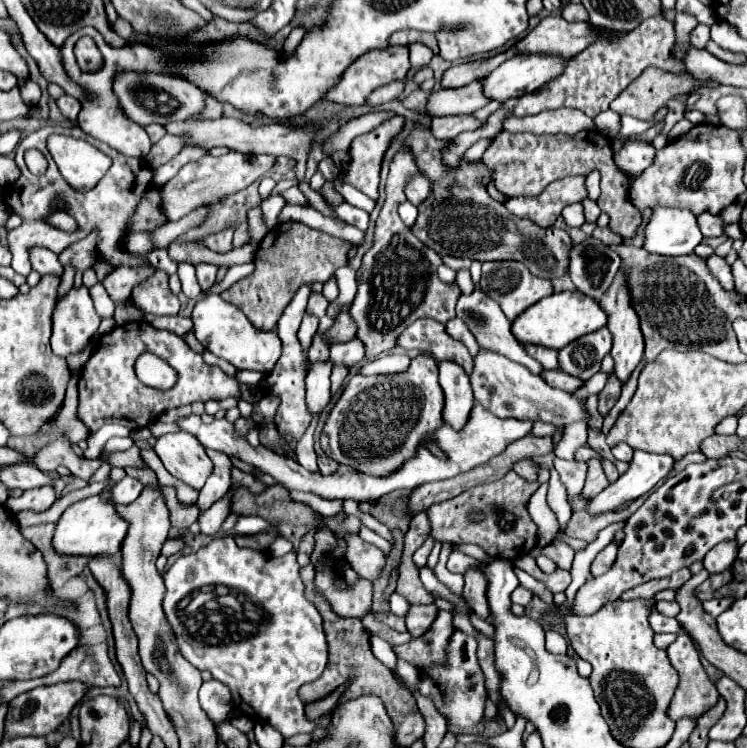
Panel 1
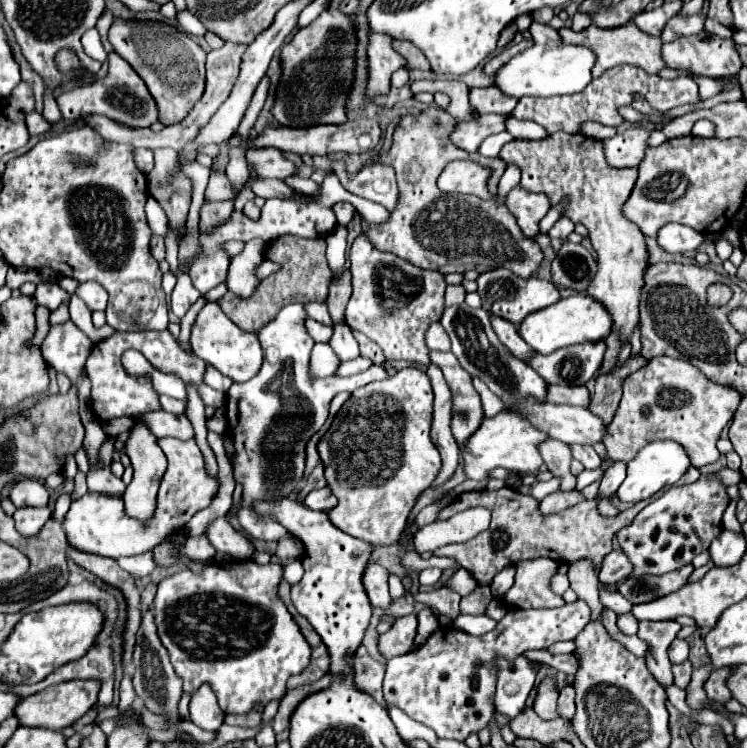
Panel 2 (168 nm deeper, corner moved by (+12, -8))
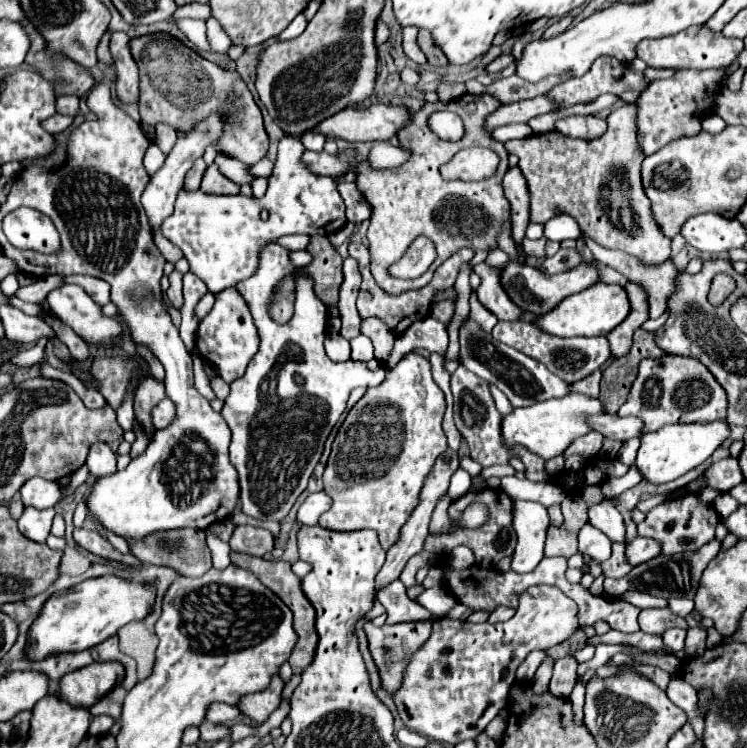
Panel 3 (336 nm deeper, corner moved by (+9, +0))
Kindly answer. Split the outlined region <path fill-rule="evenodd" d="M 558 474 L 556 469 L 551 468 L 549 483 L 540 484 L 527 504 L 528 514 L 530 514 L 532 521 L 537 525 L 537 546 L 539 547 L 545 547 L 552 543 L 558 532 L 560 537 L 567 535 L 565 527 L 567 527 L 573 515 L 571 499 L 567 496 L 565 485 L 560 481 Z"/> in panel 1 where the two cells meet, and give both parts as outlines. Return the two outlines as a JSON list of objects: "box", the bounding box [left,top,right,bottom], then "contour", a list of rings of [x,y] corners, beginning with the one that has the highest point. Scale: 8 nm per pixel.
[{"box":[547,469,573,537],"contour":[[[550,469],[547,503],[550,509],[552,509],[552,511],[556,514],[556,518],[558,519],[557,521],[560,523],[560,537],[564,537],[564,535],[567,535],[565,527],[567,527],[568,522],[570,522],[573,512],[571,499],[567,496],[567,491],[564,488],[565,485],[562,481],[560,481],[558,474],[559,473],[556,469]]]},{"box":[527,483,560,547],"contour":[[[549,483],[540,484],[527,504],[528,514],[537,525],[537,546],[539,547],[552,543],[560,527],[556,514],[547,503],[548,489]]]}]

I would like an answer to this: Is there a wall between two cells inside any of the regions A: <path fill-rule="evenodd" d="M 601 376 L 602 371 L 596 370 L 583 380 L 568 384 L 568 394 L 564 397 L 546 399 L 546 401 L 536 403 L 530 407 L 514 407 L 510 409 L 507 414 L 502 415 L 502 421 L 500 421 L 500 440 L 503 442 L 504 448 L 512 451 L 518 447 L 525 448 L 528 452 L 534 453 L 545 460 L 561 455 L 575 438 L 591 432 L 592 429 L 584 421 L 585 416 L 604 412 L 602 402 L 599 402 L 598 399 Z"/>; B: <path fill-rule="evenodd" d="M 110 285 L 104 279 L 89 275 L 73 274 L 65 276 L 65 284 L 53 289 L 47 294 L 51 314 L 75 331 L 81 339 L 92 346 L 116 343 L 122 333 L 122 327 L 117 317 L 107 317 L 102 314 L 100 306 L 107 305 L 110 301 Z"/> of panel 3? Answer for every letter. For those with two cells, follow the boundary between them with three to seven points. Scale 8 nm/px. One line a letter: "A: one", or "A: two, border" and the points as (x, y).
A: two, border (568, 394), (577, 392), (597, 398)
B: two, border (65, 284), (73, 283), (79, 285), (99, 306)

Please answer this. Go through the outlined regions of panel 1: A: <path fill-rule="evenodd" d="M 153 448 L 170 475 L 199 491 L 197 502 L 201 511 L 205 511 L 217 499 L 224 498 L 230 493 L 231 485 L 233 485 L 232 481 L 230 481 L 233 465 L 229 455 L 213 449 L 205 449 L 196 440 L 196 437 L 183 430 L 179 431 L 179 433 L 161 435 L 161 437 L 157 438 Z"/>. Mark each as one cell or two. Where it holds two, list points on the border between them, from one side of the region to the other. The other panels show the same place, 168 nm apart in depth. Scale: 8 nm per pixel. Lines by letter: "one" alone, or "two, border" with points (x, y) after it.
A: two, border (205, 449), (205, 453), (213, 466), (211, 473), (199, 492)

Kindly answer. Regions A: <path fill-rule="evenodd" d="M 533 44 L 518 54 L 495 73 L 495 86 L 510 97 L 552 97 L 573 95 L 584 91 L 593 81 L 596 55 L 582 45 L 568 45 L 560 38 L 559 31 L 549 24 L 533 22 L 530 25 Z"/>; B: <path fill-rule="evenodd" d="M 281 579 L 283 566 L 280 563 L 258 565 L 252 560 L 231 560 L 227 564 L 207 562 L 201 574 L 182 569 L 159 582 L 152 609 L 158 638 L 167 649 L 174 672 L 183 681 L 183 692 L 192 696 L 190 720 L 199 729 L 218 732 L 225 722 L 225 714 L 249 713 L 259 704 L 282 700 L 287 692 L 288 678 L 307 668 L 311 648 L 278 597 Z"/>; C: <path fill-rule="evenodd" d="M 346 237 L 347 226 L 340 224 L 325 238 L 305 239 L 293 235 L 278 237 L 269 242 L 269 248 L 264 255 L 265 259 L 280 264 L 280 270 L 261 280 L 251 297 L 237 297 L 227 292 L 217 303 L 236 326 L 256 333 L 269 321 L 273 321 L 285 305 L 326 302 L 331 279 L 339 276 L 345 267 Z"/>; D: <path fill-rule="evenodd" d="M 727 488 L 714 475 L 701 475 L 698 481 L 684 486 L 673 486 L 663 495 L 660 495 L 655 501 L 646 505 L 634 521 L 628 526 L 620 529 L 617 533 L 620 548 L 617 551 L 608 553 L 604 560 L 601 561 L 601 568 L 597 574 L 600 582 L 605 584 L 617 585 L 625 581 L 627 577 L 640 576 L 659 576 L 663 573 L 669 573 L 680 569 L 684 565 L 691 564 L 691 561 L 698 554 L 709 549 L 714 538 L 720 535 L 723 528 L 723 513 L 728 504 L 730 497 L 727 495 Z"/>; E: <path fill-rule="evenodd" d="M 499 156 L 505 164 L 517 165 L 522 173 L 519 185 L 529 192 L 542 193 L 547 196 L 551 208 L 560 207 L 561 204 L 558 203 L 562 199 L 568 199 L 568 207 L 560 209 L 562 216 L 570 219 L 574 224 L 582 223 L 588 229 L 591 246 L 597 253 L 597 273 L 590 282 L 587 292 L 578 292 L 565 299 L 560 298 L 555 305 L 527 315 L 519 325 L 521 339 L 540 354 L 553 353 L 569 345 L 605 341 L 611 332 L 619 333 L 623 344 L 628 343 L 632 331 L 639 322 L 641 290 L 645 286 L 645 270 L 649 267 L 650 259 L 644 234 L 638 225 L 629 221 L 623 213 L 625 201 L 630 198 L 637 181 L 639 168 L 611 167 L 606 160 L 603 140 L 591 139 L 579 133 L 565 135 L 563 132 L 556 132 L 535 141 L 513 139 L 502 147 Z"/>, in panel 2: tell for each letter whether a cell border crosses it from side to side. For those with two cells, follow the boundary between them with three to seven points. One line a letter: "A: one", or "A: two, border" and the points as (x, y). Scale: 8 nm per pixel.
A: one
B: two, border (192, 695), (202, 684), (207, 684), (217, 700), (217, 705), (225, 713)
C: two, border (325, 238), (327, 265), (334, 276)
D: two, border (620, 549), (625, 552), (625, 555), (632, 563), (629, 575)
E: two, border (585, 293), (599, 300), (607, 308), (612, 319), (612, 331)

